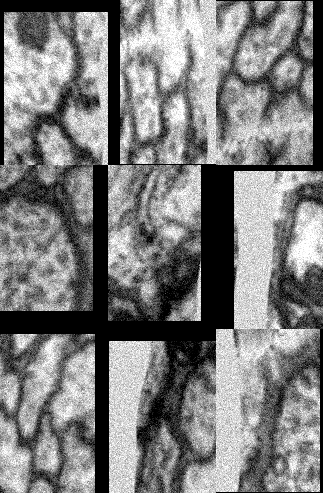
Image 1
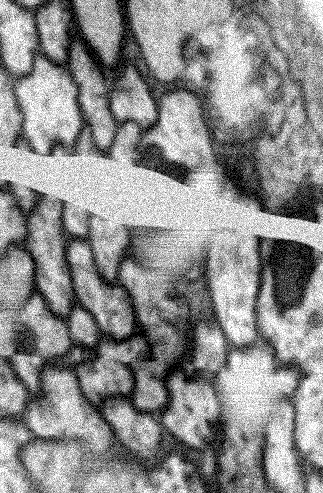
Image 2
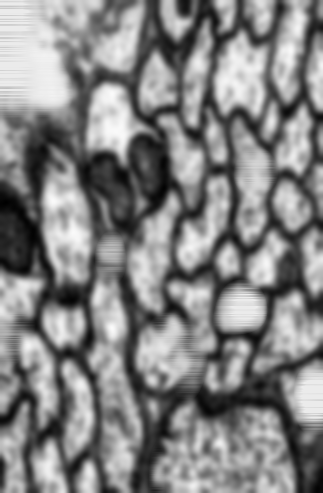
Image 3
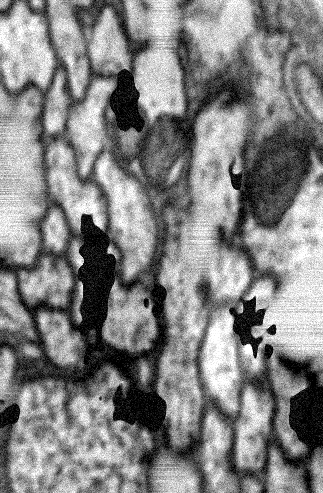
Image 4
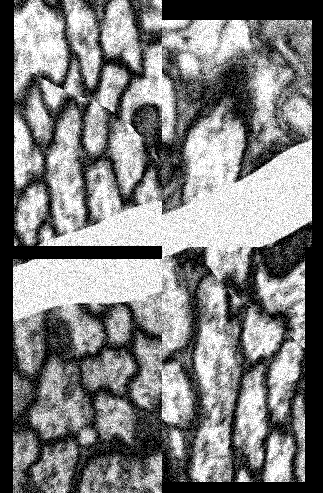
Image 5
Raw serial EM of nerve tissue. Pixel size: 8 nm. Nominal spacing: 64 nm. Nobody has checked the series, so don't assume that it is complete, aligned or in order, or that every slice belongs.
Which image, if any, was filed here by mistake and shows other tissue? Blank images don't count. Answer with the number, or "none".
none

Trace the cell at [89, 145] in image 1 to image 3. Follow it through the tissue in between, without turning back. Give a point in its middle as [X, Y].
[66, 328]

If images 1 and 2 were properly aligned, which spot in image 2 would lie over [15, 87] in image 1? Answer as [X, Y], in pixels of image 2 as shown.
[311, 350]

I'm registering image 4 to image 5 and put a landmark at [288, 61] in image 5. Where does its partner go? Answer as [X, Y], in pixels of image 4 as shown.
[293, 26]

